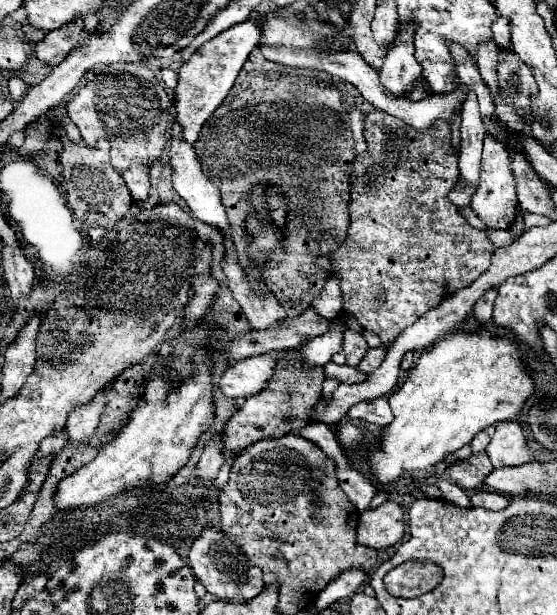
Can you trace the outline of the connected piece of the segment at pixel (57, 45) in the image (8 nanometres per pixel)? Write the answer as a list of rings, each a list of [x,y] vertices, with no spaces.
[[[78,17],[70,23],[66,23],[66,27],[48,31],[46,39],[42,39],[36,45],[38,59],[44,63],[50,63],[50,65],[62,63],[68,57],[68,53],[72,49],[76,49],[76,45],[81,39],[82,29],[84,29],[84,19]]]

